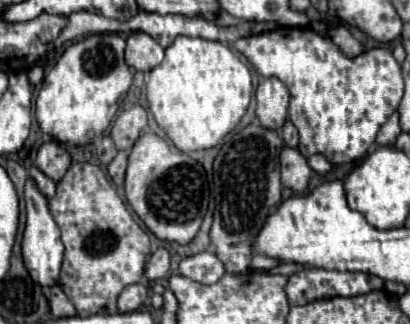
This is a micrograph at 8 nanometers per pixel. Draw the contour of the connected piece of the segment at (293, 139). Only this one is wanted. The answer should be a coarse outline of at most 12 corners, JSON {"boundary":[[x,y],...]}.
{"boundary":[[290,121],[282,127],[282,139],[292,149],[298,147],[298,131]]}

